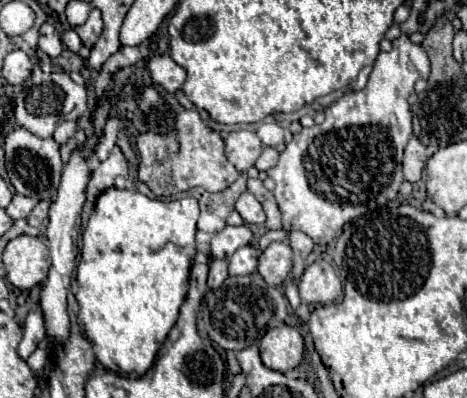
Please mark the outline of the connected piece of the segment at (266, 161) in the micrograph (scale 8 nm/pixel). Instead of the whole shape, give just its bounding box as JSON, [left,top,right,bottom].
[256,148,280,170]

